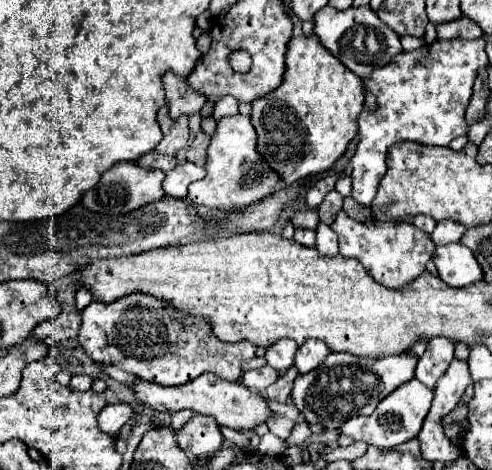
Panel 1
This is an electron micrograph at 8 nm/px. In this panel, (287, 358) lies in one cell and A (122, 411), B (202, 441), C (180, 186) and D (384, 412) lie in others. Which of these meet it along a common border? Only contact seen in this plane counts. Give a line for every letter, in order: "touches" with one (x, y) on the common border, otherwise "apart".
A: apart
B: apart
C: apart
D: apart

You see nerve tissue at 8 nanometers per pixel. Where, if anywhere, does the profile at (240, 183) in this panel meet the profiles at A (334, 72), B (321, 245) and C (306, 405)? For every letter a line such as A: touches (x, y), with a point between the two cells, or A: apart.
A: touches (261, 152)
B: apart
C: apart

